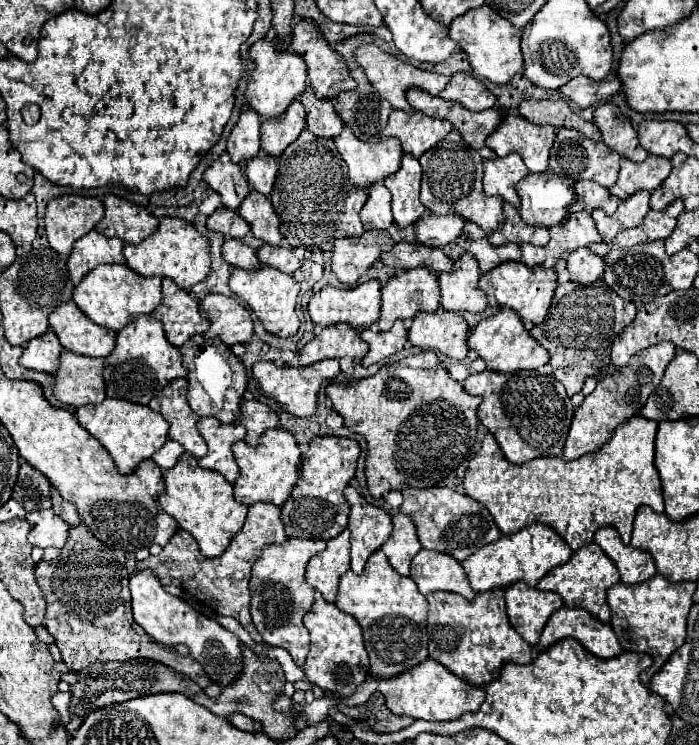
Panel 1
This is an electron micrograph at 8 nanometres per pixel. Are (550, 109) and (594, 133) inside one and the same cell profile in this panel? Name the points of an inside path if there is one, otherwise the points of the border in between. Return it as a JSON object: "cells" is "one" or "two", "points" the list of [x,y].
{"cells":"one","points":[[569,116]]}

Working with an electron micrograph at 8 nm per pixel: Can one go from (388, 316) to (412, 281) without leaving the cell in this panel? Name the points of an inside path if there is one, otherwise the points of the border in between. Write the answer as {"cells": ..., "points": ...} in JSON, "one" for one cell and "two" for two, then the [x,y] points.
{"cells":"one","points":[[401,300]]}

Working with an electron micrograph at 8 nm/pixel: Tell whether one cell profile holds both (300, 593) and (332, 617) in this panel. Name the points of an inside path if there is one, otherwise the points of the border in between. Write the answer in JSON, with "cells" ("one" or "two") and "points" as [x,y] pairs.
{"cells":"two","points":[[303,666],[310,645],[310,635],[306,626],[304,626],[303,617],[312,607],[317,591]]}

